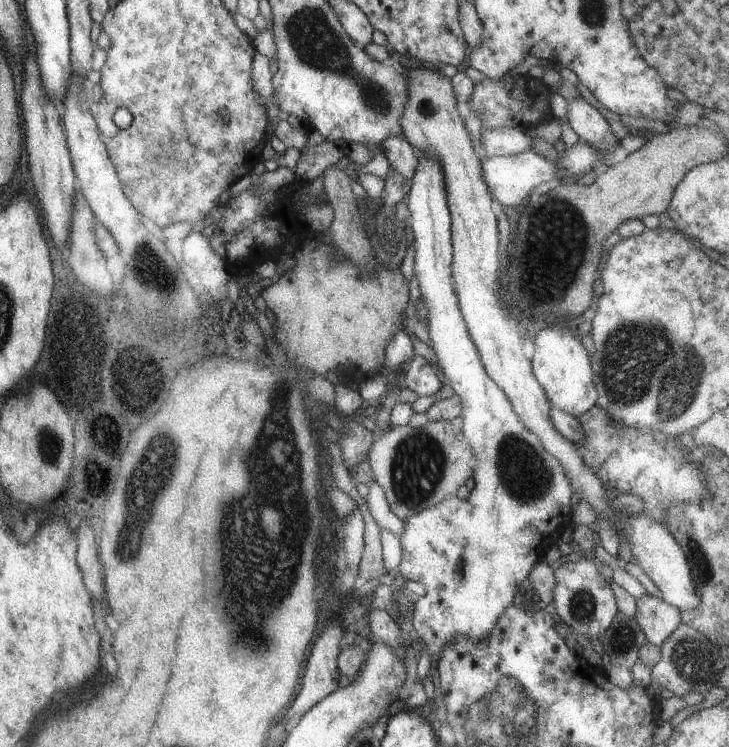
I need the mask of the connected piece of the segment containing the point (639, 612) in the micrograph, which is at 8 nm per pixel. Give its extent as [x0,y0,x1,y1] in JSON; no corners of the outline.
[635,593,681,647]

